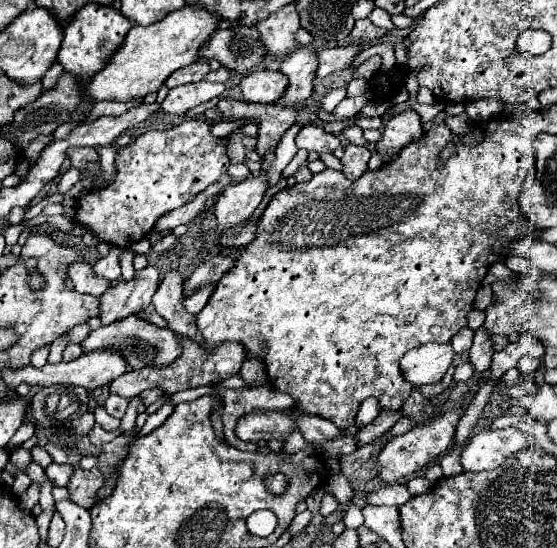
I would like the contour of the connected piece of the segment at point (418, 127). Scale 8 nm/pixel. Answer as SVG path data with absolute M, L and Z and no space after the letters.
M406 110L388 120L382 138L376 144L376 152L382 156L382 164L390 164L406 144L420 140L424 134L420 116L414 110Z

